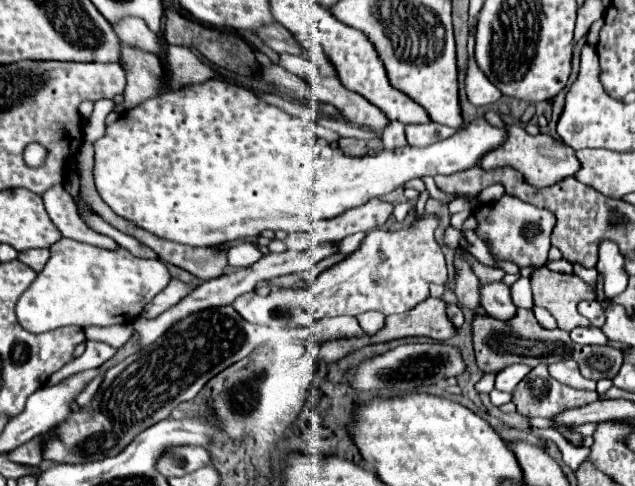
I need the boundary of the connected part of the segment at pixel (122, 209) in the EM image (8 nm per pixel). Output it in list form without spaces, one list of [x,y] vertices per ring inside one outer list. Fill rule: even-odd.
[[[212,78],[202,84],[184,86],[182,90],[164,90],[162,96],[148,98],[106,126],[106,134],[94,142],[94,182],[102,200],[124,220],[134,222],[158,238],[208,248],[258,238],[264,230],[284,230],[286,234],[306,232],[310,230],[312,218],[336,218],[350,208],[366,204],[370,198],[394,192],[412,178],[468,170],[480,162],[482,154],[500,146],[504,140],[504,128],[494,128],[478,118],[454,136],[424,148],[404,146],[398,150],[380,150],[372,156],[348,156],[338,146],[314,136],[300,118],[264,102],[254,90]]]

